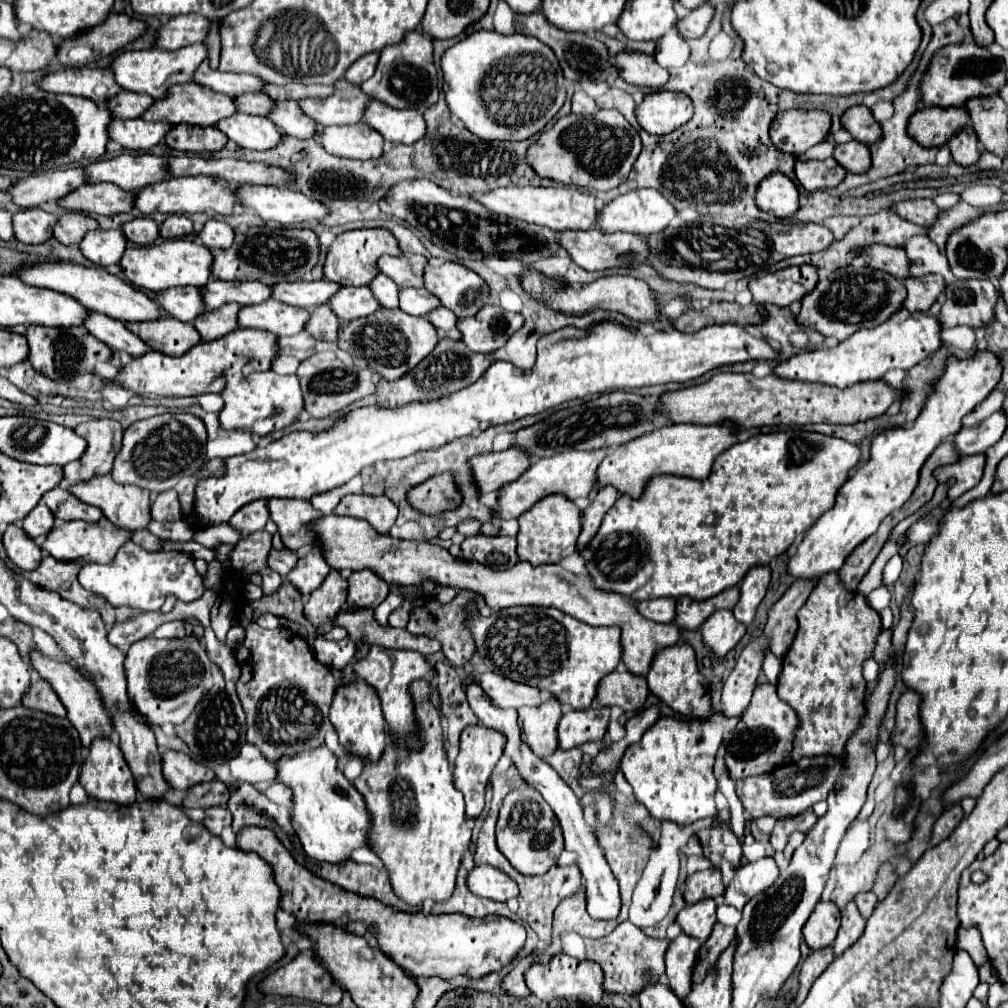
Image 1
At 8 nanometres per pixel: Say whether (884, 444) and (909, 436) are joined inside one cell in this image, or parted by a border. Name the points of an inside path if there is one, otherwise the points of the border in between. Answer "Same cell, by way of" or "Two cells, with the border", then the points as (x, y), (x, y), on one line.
Same cell, by way of (896, 441)

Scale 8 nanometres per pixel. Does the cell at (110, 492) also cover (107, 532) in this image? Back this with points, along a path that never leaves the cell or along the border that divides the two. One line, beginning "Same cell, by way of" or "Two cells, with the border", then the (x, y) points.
Two cells, with the border (103, 518), (108, 519), (108, 522), (113, 523), (115, 527), (123, 528), (124, 530), (130, 531), (132, 533)

